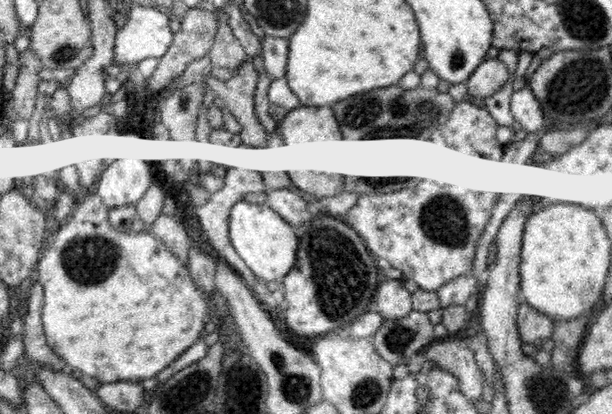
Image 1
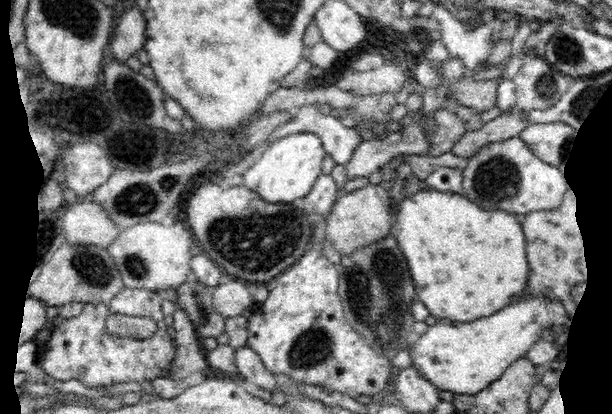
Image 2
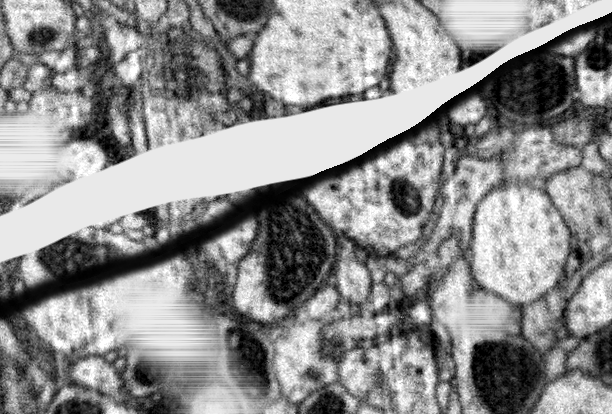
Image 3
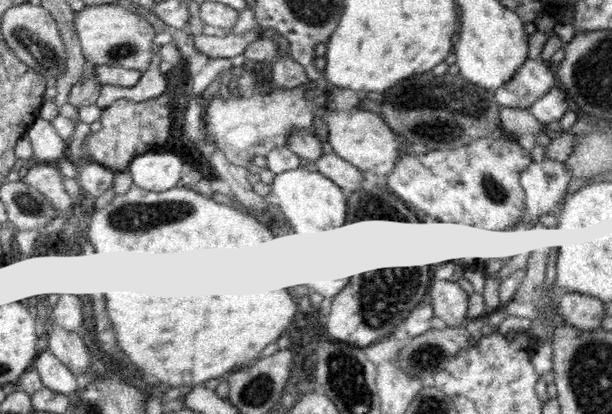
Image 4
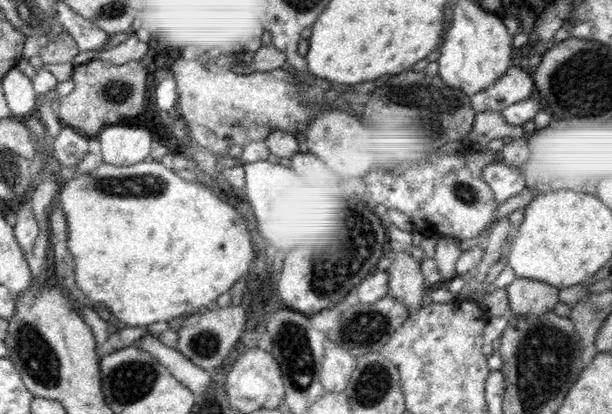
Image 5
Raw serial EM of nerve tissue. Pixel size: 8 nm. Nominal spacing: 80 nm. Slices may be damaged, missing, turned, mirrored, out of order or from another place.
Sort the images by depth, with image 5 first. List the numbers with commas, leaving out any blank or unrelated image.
5, 4, 3, 2, 1

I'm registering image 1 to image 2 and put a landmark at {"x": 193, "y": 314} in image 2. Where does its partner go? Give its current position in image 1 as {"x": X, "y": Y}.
{"x": 412, "y": 344}

